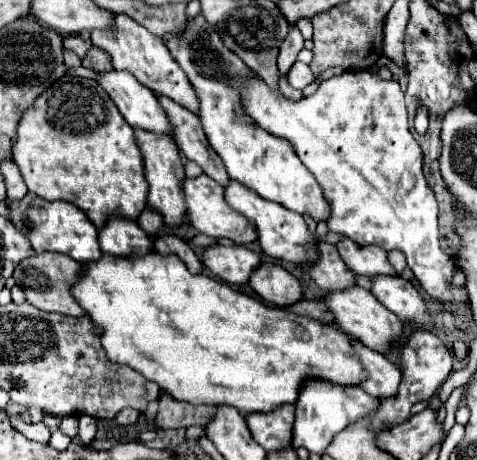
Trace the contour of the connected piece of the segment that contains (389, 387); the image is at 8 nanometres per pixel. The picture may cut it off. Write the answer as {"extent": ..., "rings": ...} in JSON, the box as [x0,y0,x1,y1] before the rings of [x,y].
{"extent":[353,341,401,399],"rings":[[[353,341],[353,347],[359,353],[359,359],[369,373],[369,377],[361,383],[363,391],[367,391],[371,397],[377,397],[377,399],[393,397],[401,381],[401,371],[397,369],[397,365],[391,363],[381,353],[373,353],[359,341]]]}

